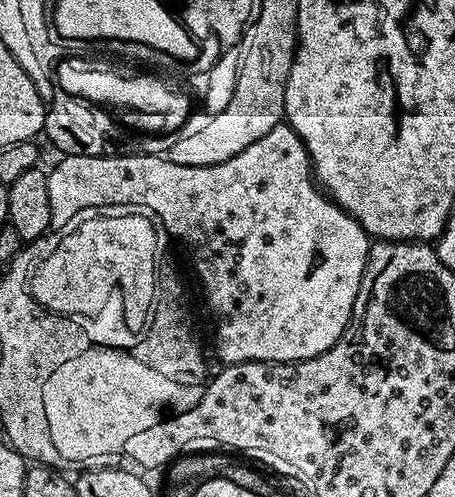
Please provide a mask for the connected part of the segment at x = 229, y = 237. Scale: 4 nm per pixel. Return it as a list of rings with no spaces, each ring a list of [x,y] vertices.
[[[289,127],[284,128],[282,133],[283,137],[279,137],[280,135],[262,137],[257,139],[257,143],[251,145],[249,150],[251,165],[228,163],[222,166],[223,177],[215,178],[207,177],[211,175],[201,175],[201,171],[197,167],[175,165],[163,155],[153,155],[149,175],[147,173],[145,175],[143,173],[117,173],[115,163],[113,163],[113,155],[86,159],[63,159],[63,162],[55,170],[50,170],[47,173],[52,226],[67,221],[67,217],[71,217],[71,213],[75,213],[75,209],[83,209],[83,205],[100,205],[103,201],[147,201],[147,205],[151,205],[151,209],[156,209],[159,217],[166,219],[167,225],[171,225],[173,231],[183,237],[183,243],[187,245],[189,250],[190,260],[191,257],[195,260],[195,273],[199,276],[200,283],[203,284],[202,292],[210,299],[211,305],[215,305],[215,309],[219,309],[221,327],[214,333],[213,341],[215,341],[215,349],[219,352],[220,362],[223,365],[236,365],[246,361],[304,361],[305,359],[313,359],[317,355],[329,351],[329,347],[333,347],[333,343],[337,343],[337,339],[341,339],[341,335],[351,318],[353,303],[357,299],[357,291],[361,287],[361,279],[367,266],[367,259],[371,256],[373,241],[359,226],[357,219],[349,216],[340,205],[335,204],[319,188],[311,167],[311,157],[303,145],[303,140]]]

